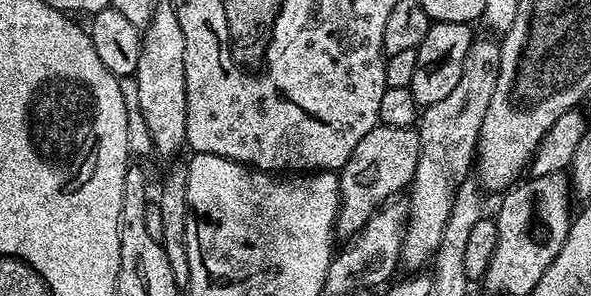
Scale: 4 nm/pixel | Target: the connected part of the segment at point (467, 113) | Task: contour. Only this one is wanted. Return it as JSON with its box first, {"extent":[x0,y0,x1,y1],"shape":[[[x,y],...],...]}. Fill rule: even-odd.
{"extent":[400,38,500,269],"shape":[[[473,38],[470,53],[466,53],[466,65],[462,65],[462,78],[454,90],[442,97],[442,101],[434,101],[434,105],[423,108],[418,120],[420,133],[420,156],[416,172],[410,184],[412,196],[406,199],[408,204],[408,222],[404,225],[404,243],[400,246],[401,264],[408,269],[424,269],[433,262],[438,245],[442,241],[442,233],[446,229],[446,221],[450,217],[450,209],[454,205],[454,197],[458,193],[458,185],[469,178],[476,158],[476,146],[480,140],[482,121],[486,117],[486,109],[490,109],[490,97],[494,97],[494,85],[498,85],[498,69],[500,68],[500,44],[495,38]]]}

